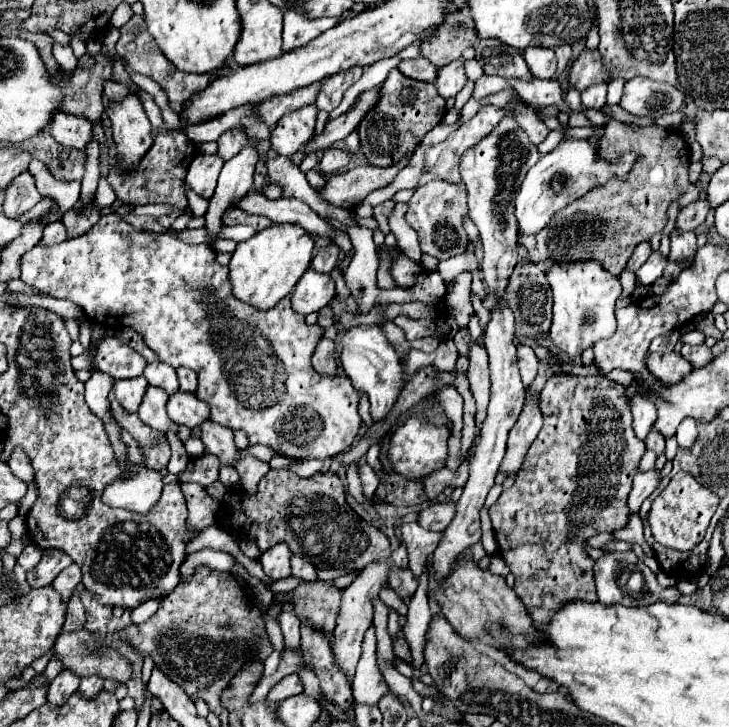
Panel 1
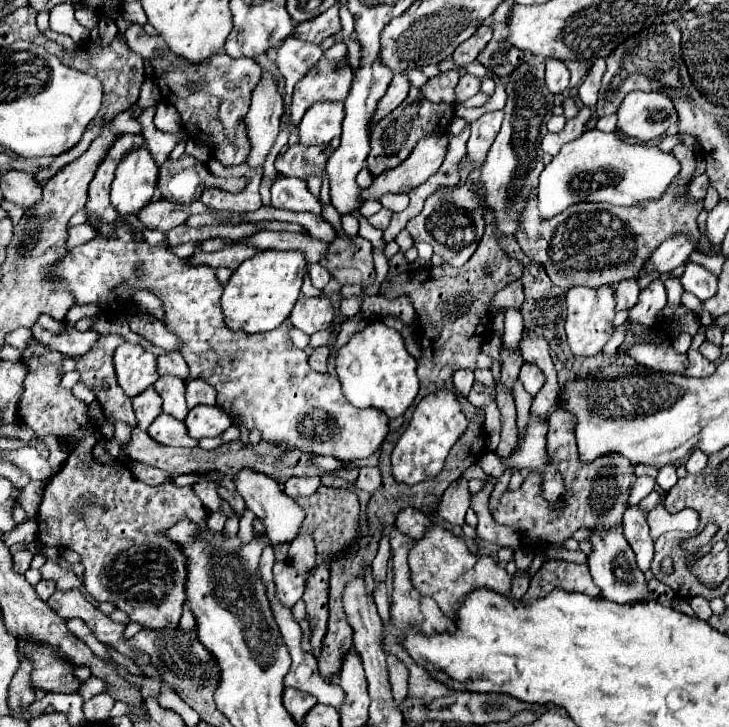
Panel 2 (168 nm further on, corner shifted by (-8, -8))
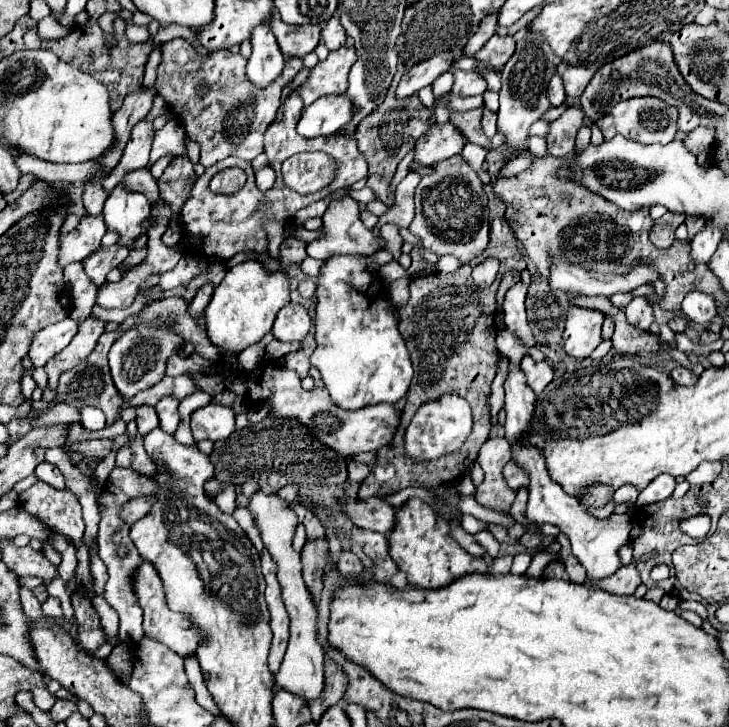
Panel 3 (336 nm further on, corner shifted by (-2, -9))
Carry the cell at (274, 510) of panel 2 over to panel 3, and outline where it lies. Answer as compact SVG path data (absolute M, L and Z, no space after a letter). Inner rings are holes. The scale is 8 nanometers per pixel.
M257 492L251 496L249 510L253 512L253 516L257 520L265 548L271 552L273 560L277 562L277 578L279 578L279 584L283 588L283 602L285 602L287 612L291 616L291 640L289 640L289 648L287 648L285 660L281 664L281 670L275 676L275 686L277 686L277 690L287 690L287 692L303 698L305 702L309 702L309 700L315 700L321 696L323 658L325 656L323 656L323 648L317 644L317 634L315 634L317 608L315 608L311 592L307 590L307 586L301 578L299 554L291 546L291 538L293 538L295 526L297 526L297 516L287 506L287 502L283 498L279 498L277 494L267 496L263 492Z

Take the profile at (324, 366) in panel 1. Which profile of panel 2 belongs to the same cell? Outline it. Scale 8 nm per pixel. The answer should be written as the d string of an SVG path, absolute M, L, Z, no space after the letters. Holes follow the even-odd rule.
M317 347L311 355L309 355L309 365L311 369L319 371L319 373L327 373L327 363L329 363L329 347Z

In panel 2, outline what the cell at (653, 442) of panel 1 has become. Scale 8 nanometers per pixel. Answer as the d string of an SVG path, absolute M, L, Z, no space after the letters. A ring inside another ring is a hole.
M665 465L659 469L659 475L657 475L657 485L665 491L669 491L673 485L677 483L677 473L675 473L675 467L673 465Z

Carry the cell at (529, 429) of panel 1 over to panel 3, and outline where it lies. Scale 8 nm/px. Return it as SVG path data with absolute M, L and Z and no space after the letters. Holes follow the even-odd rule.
M517 282L513 288L509 288L507 296L505 296L505 302L503 302L503 314L505 314L507 328L511 332L519 334L519 338L527 346L535 346L531 328L529 328L527 316L525 316L525 296L527 296L527 284Z

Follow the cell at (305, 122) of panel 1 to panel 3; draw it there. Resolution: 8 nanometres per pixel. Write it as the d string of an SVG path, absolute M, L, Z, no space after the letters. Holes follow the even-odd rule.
M347 94L319 98L311 106L305 106L297 122L297 132L305 138L329 136L341 130L353 116L353 102Z

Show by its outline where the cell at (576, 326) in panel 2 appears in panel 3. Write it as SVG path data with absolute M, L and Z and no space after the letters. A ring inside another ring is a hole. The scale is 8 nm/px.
M569 306L563 332L563 348L573 358L587 358L601 344L603 316L595 310Z

